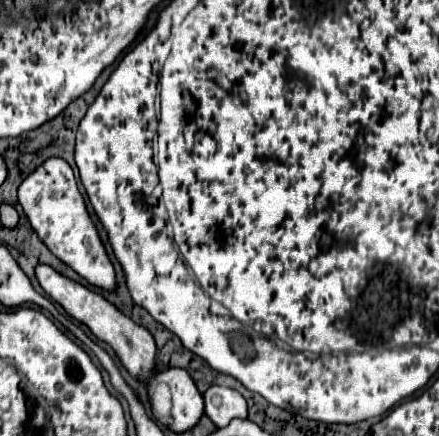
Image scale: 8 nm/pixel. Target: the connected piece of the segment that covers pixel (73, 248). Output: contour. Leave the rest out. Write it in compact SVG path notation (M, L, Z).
M48 159L18 189L18 201L44 245L68 267L72 267L90 285L104 291L116 291L116 271L100 241L98 229L86 211L82 193L78 191L72 167L64 159Z

